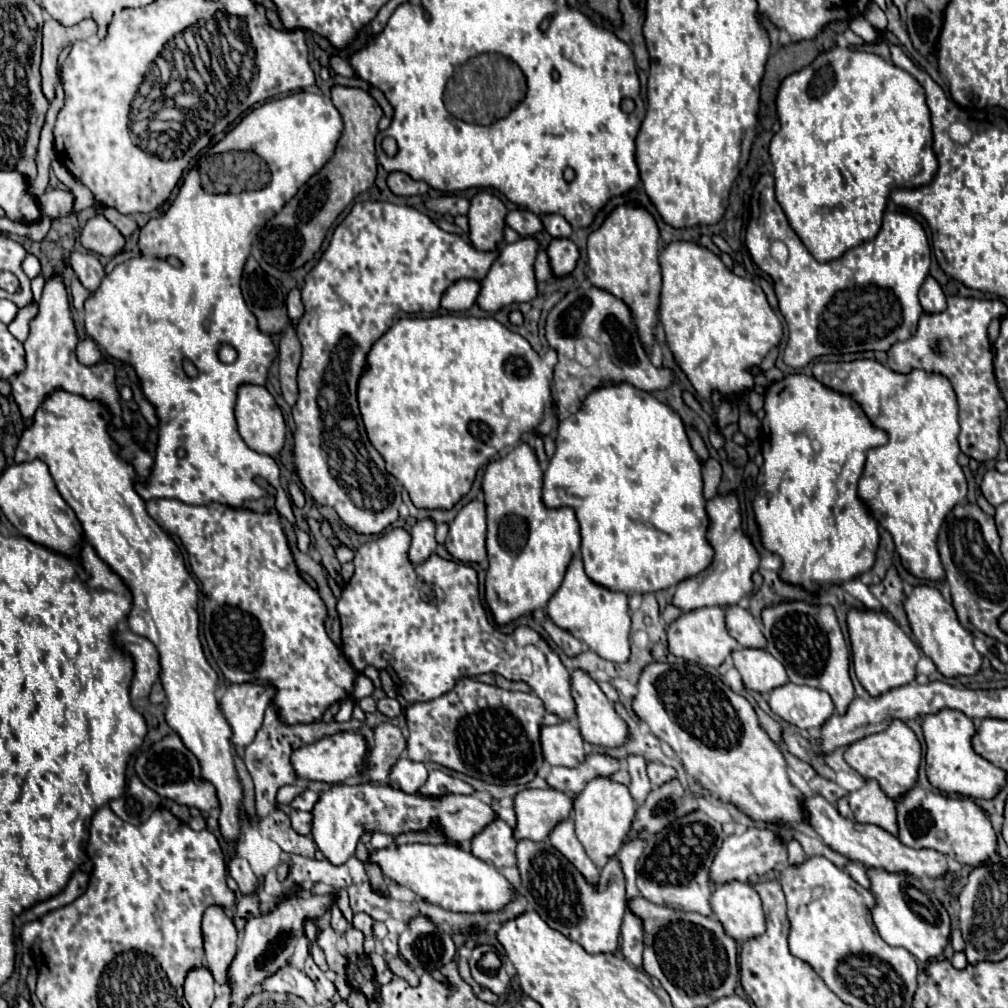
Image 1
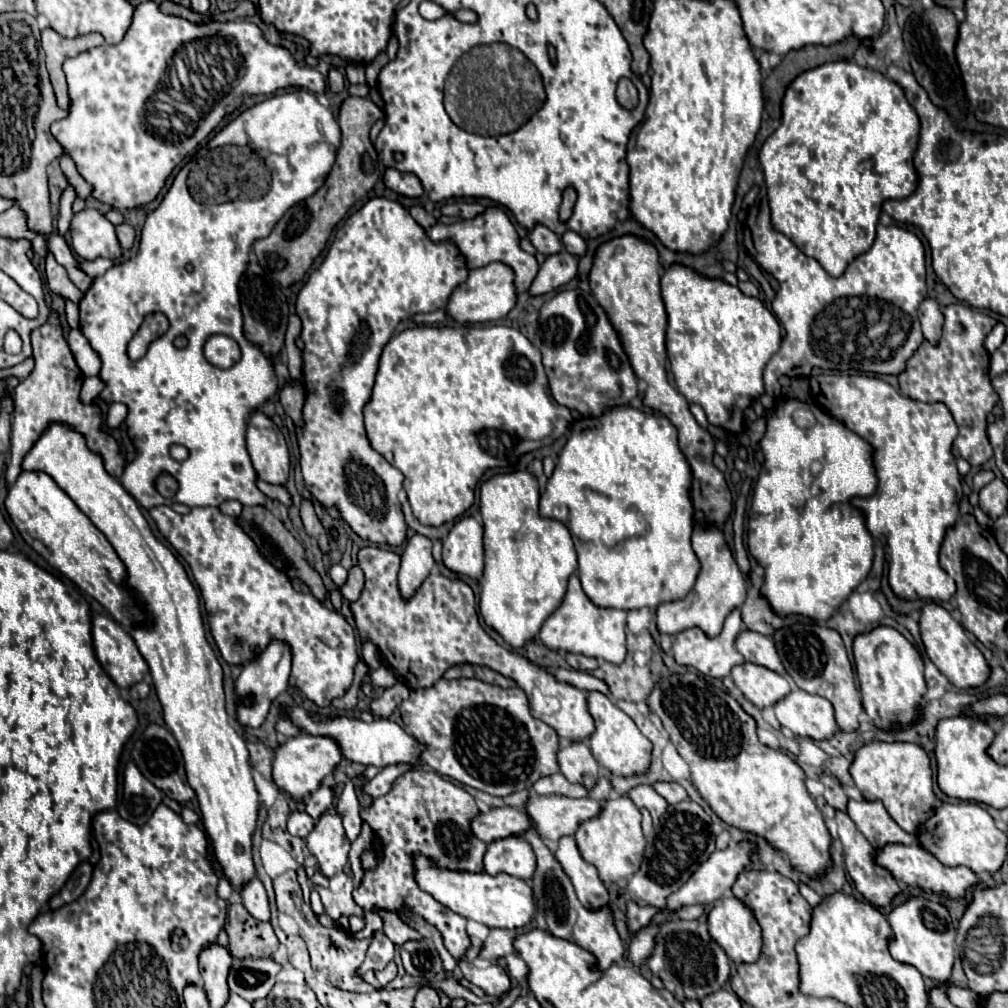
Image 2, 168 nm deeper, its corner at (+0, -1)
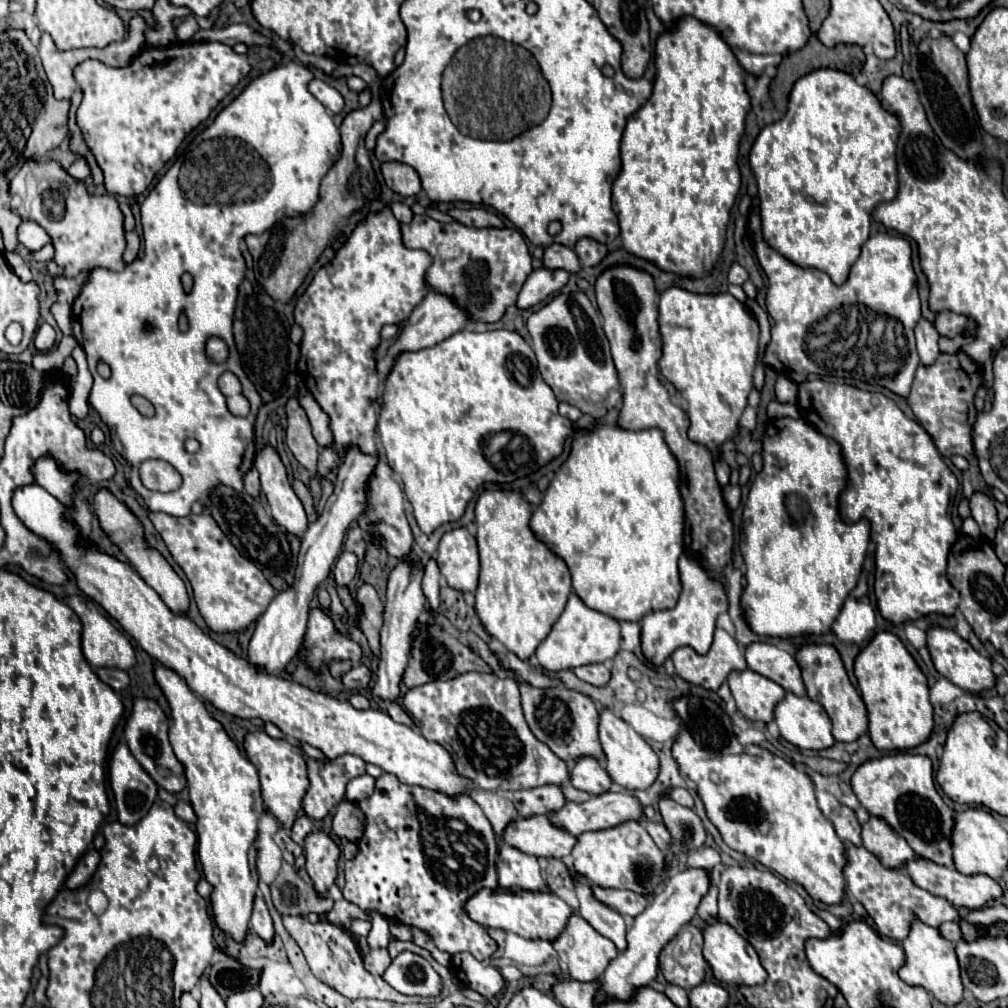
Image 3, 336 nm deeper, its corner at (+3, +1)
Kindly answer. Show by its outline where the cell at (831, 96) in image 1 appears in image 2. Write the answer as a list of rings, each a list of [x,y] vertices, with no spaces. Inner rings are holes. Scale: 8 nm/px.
[[[834,61],[834,63],[824,63],[820,67],[814,67],[810,71],[800,73],[788,85],[788,89],[784,93],[782,125],[766,139],[766,143],[760,149],[760,163],[762,163],[762,169],[764,169],[764,177],[766,177],[774,227],[780,233],[784,233],[786,237],[790,237],[804,255],[814,257],[832,277],[838,277],[840,273],[844,273],[844,269],[850,261],[854,261],[860,253],[864,253],[872,247],[874,237],[876,237],[878,217],[880,217],[880,211],[882,211],[882,203],[886,199],[904,199],[904,197],[908,197],[916,191],[918,171],[914,167],[914,153],[918,149],[918,137],[920,137],[920,117],[918,117],[918,113],[912,109],[910,101],[906,99],[904,89],[896,81],[882,75],[880,71],[870,69],[870,67],[860,67],[854,61]]]

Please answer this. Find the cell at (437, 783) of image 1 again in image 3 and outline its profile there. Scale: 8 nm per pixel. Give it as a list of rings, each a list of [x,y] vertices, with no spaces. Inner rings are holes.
[[[383,773],[375,781],[373,795],[363,799],[359,807],[365,815],[365,829],[363,837],[357,841],[357,855],[345,861],[345,899],[361,909],[375,909],[395,923],[419,927],[449,955],[469,951],[477,961],[487,961],[497,951],[497,943],[483,925],[475,923],[465,913],[469,897],[483,887],[497,889],[497,843],[481,807],[467,795],[465,799],[449,799],[447,795],[437,795],[437,791],[409,787],[389,773]]]

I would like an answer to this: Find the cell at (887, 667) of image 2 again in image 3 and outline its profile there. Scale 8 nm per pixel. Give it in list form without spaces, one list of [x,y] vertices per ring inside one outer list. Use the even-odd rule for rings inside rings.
[[[881,631],[855,659],[855,677],[869,713],[869,735],[879,751],[903,751],[925,743],[933,731],[927,679],[893,633]]]

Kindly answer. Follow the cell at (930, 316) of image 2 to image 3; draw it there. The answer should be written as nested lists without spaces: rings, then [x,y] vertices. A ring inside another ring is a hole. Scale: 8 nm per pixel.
[[[921,319],[917,323],[917,331],[915,331],[915,337],[917,337],[917,353],[921,357],[921,363],[927,367],[927,365],[933,365],[939,357],[939,347],[937,347],[937,341],[939,341],[939,333],[937,329]]]

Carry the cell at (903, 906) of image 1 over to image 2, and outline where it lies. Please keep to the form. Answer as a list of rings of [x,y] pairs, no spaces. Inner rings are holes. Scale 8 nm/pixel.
[[[908,897],[900,905],[892,907],[892,911],[888,913],[888,923],[892,929],[888,949],[896,961],[914,965],[924,977],[930,977],[938,983],[950,979],[954,963],[956,929],[948,909],[942,903],[930,901],[926,897]]]

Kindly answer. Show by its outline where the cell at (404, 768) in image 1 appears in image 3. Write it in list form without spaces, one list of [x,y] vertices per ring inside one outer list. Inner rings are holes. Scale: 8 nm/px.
[[[361,775],[357,779],[351,779],[347,783],[347,801],[359,803],[359,801],[367,799],[373,793],[373,783],[375,783],[375,779],[371,775]]]

